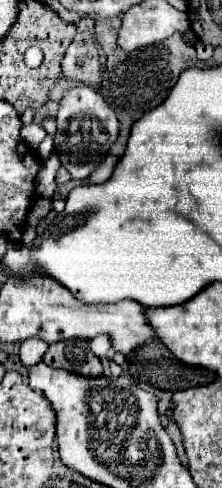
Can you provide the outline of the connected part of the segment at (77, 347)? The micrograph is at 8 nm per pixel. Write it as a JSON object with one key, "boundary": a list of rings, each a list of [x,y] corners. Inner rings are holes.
{"boundary":[[[71,338],[67,342],[55,342],[49,346],[43,362],[47,362],[47,366],[51,368],[63,368],[77,376],[97,378],[103,374],[103,366],[101,360],[87,350],[87,346],[87,340],[77,338]]]}

